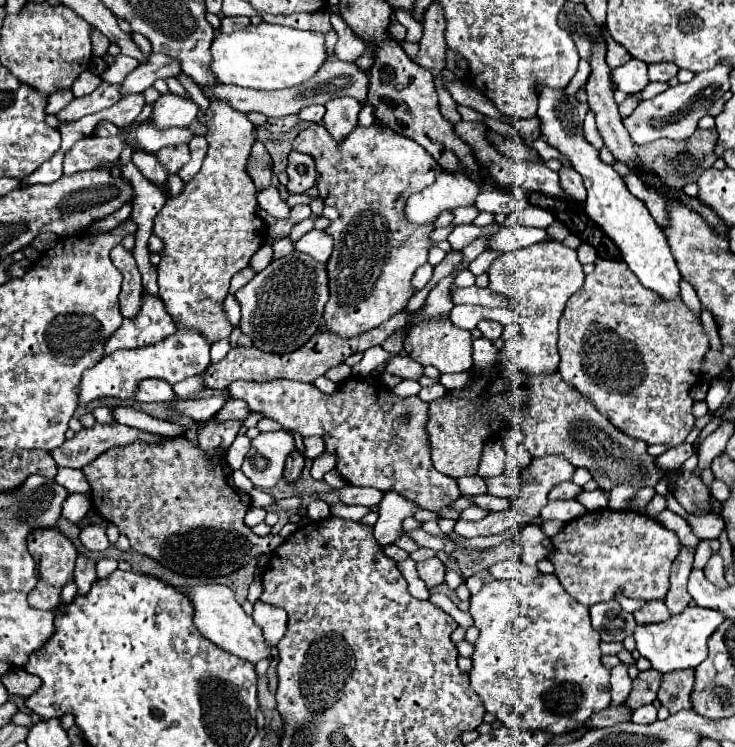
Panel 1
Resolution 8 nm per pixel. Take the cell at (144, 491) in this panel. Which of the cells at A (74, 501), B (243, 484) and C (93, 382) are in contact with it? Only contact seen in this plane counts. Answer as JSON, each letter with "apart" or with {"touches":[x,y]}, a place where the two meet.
{"A":{"touches":[90,501]},"B":{"touches":[236,485]},"C":"apart"}

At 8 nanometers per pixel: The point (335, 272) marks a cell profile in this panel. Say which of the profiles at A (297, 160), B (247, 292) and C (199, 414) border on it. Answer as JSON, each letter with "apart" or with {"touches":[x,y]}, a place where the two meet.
{"A":{"touches":[313,160]},"B":{"touches":[328,294]},"C":"apart"}

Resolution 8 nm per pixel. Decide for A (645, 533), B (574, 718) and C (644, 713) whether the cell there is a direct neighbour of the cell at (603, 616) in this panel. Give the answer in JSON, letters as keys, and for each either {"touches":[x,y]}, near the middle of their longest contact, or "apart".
{"A":{"touches":[601,601]},"B":{"touches":[592,625]},"C":"apart"}

